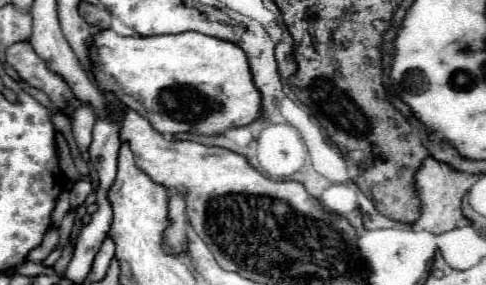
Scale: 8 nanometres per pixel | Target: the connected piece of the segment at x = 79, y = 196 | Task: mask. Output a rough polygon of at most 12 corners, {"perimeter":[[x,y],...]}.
{"perimeter":[[78,180],[70,190],[70,206],[84,204],[92,192],[88,180]]}

